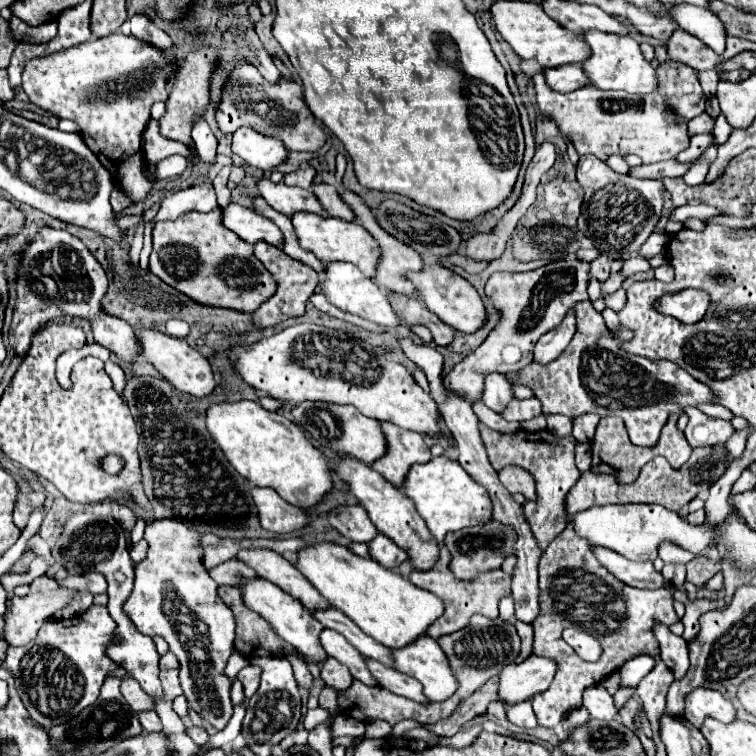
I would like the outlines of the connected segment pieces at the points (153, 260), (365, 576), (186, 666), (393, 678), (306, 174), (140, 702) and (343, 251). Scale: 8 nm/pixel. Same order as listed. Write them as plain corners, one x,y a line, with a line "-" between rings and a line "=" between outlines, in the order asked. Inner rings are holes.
214,208
212,212
188,212
174,222
156,222
152,230
152,254
150,254
150,272
158,276
162,282
182,292
196,304
214,306
214,308
230,308
238,312
254,312
264,300
276,292
276,280
266,272
266,268
256,260
252,246
232,230
222,224
222,210
=
320,542
298,552
296,568
312,586
368,636
388,648
404,648
428,632
434,620
444,614
444,604
428,590
420,590
408,578
392,572
374,560
360,558
344,546
=
156,518
146,526
144,534
146,542
150,544
148,556
136,564
136,582
134,590
124,604
130,620
144,632
146,636
162,636
170,650
180,660
180,682
184,688
184,696
188,704
216,730
224,730
232,718
232,702
230,702
230,678
222,674
234,642
234,614
232,610
220,600
218,584
210,578
204,566
204,552
200,548
200,534
188,528
180,520
172,518
=
366,660
372,676
378,680
378,684
386,690
390,690
392,694
398,694
398,696
404,696
404,698
410,698
414,702
420,702
420,704
428,704
430,700
424,696
422,692
422,684
418,680
414,680
412,676
406,676
394,668
386,668
382,666
380,662
376,660
=
306,166
306,168
300,168
298,172
292,172
292,174
286,174
284,176
284,184
288,186
298,186
298,188
310,188
312,186
312,180
316,176
316,170
312,166
=
130,676
128,680
122,680
122,682
120,682
120,692
122,692
122,696
126,698
126,702
128,702
136,712
140,712
140,710
150,710
150,708
152,708
152,698
140,688
138,680
134,680
132,676
=
298,212
292,216
294,230
302,248
314,252
322,262
352,262
358,266
368,278
376,276
376,264
380,260
380,246
378,242
356,222
344,222
338,218
320,218
310,212

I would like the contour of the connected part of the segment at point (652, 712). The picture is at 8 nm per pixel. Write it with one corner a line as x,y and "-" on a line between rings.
658,660
658,664
654,666
654,670
644,676
636,688
636,694
640,698
642,706
645,710
646,718
652,726
654,732
654,742
656,742
656,750
662,752
662,742
660,742
660,716
664,714
664,706
666,706
666,692
672,684
672,672
668,672
668,668
664,668
664,662

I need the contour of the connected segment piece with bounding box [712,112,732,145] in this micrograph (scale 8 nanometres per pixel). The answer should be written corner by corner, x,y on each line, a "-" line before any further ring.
721,112
716,119
715,126
712,131
718,144
724,144
728,140
731,134
731,130
732,128
730,127
725,116

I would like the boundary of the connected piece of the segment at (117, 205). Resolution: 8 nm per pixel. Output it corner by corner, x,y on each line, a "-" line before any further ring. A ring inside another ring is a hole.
114,186
112,196
110,196
110,204
112,204
112,210
118,214
118,212
122,212
124,208
128,208
128,206
132,204
132,200
130,200
130,196
126,194
126,190
120,190
118,186

